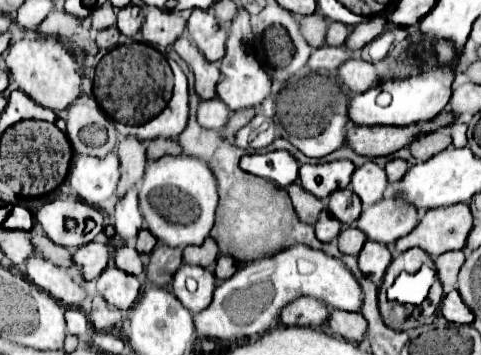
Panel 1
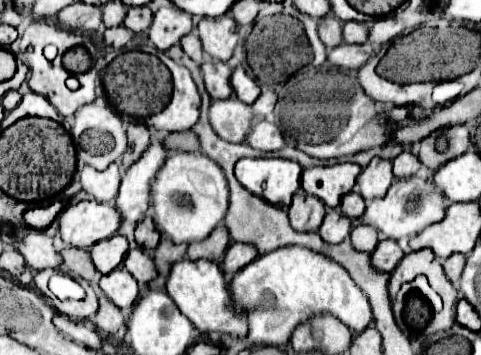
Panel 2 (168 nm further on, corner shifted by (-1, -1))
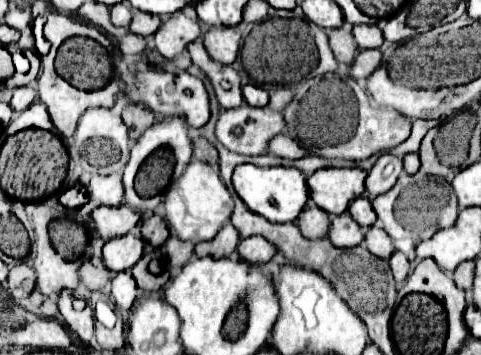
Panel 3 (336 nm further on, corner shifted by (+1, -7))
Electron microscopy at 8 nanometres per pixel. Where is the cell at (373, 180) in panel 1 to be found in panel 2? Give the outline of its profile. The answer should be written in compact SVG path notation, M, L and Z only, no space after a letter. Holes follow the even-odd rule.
M373 158L357 176L359 194L369 202L373 198L383 198L387 194L387 188L391 186L393 172L391 162L383 158Z

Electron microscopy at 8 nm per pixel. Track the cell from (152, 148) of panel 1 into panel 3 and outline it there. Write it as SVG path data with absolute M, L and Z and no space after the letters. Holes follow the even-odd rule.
M195 138L193 140L193 158L201 160L201 162L209 162L211 166L217 164L217 160L219 160L215 146L211 142L207 142L205 138Z

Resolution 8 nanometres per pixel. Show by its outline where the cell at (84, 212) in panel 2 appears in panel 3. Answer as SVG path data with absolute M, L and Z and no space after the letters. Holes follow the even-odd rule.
M101 206L93 212L93 228L95 234L101 238L117 238L127 234L133 226L137 226L137 222L141 220L141 214L137 210L133 210L131 206Z

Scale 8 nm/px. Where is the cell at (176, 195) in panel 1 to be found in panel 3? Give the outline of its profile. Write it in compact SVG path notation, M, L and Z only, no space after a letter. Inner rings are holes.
M193 160L189 168L185 168L183 176L179 180L173 180L173 184L169 184L169 188L165 190L163 206L165 220L169 222L171 232L181 236L181 240L193 240L197 244L211 240L229 220L233 212L233 198L213 166Z

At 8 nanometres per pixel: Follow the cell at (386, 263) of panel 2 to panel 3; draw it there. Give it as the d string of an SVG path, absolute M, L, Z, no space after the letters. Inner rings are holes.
M395 252L395 254L389 258L389 264L391 264L391 270L393 270L393 276L395 276L397 284L401 286L401 284L405 282L405 278L409 276L409 272L411 272L411 264L409 264L407 256L401 254L401 252Z

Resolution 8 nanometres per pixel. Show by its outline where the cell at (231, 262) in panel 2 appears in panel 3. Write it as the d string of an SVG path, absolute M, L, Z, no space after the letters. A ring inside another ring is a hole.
M249 236L239 244L241 258L253 264L267 264L267 260L275 256L275 252L277 248L273 248L273 244L269 240L263 240L261 236Z

